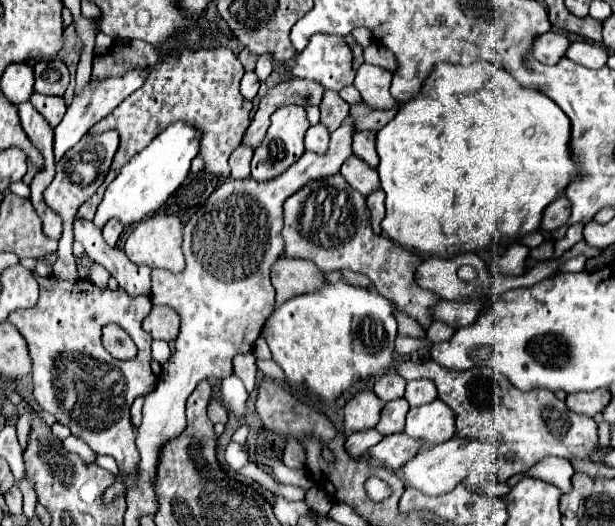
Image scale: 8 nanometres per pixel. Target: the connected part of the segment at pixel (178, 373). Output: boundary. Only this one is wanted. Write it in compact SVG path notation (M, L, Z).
M345 118L343 124L331 134L331 144L327 154L319 156L315 152L305 152L289 172L283 172L277 180L269 182L255 182L253 178L247 180L235 180L227 178L211 196L209 200L191 216L191 220L185 224L183 230L183 254L185 254L185 270L179 274L173 274L169 270L153 270L151 272L151 302L161 306L171 306L181 316L181 332L175 340L175 356L171 356L169 364L163 366L157 388L145 396L143 402L143 420L137 428L137 450L139 450L139 474L149 474L151 484L155 484L157 476L157 464L161 456L161 448L181 436L185 430L185 402L189 394L195 390L195 386L201 380L215 378L223 380L229 374L233 374L233 356L251 352L255 346L255 340L261 334L261 326L267 322L267 318L275 310L275 288L269 280L271 264L277 262L277 258L283 252L283 202L297 192L303 184L309 180L319 180L331 174L337 174L341 164L353 154L351 142L353 142L355 124Z

